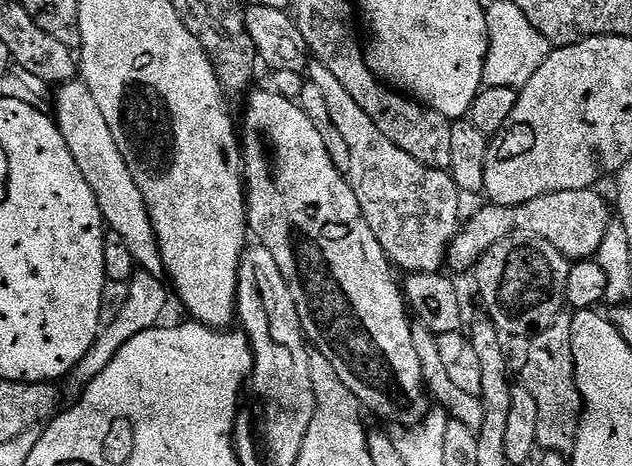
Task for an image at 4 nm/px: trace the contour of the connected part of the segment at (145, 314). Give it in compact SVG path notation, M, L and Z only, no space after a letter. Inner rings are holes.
M136 272L131 277L130 282L127 283L129 300L125 300L125 308L121 308L121 313L117 315L117 320L113 320L113 324L100 329L89 352L85 352L85 356L81 356L81 360L67 375L65 398L68 403L74 404L79 401L79 397L83 395L87 386L93 384L95 377L101 372L105 372L105 368L109 368L113 356L117 356L117 352L121 352L121 348L126 342L133 340L133 336L141 336L141 332L153 330L164 321L163 313L167 310L167 290L163 287L162 281L164 282L164 279L160 275L146 272Z

